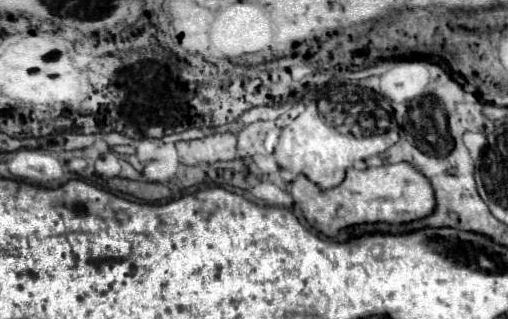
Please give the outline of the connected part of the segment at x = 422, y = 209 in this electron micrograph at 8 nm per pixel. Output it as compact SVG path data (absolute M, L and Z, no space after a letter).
M407 162L367 170L347 170L347 178L331 190L321 190L305 176L297 176L291 182L291 196L295 206L301 208L309 226L327 236L335 236L341 228L353 224L375 224L375 222L397 224L429 216L429 212L433 212L433 200L435 200L431 184Z

